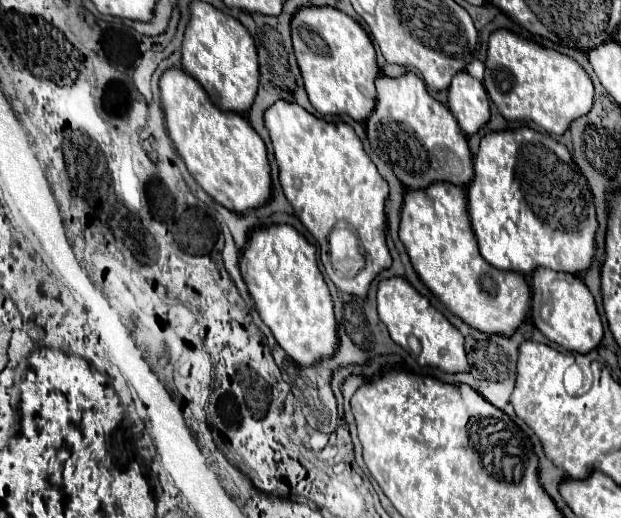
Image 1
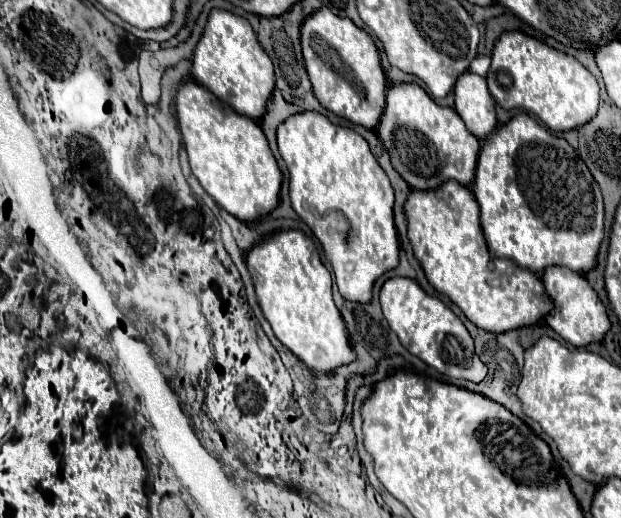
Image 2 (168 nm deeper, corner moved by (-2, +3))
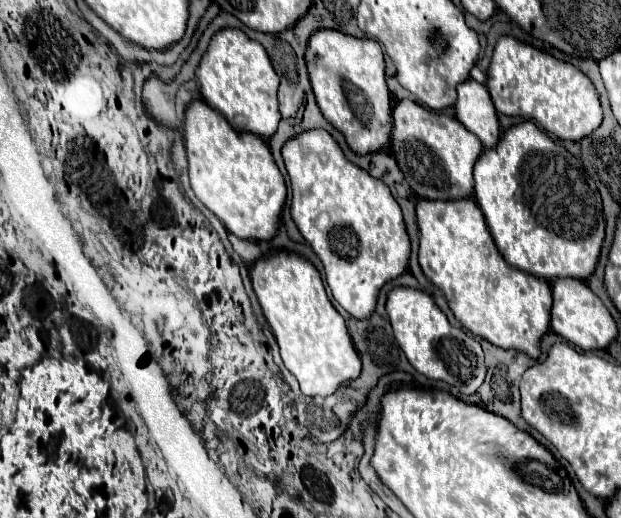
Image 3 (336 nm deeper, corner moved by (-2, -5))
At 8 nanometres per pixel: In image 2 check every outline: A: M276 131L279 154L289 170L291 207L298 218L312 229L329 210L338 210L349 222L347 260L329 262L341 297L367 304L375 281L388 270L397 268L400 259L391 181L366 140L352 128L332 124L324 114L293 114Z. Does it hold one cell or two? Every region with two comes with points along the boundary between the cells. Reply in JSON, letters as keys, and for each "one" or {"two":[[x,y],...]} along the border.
{"A":"one"}

